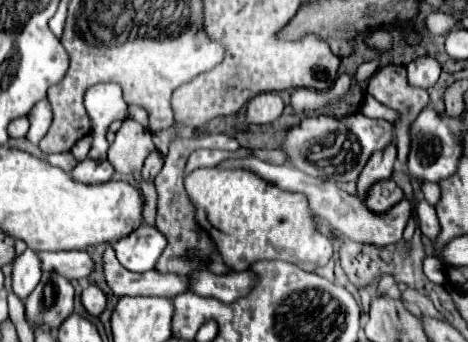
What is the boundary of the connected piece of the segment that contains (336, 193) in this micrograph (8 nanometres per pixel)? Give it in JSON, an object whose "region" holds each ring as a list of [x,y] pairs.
{"region":[[[248,157],[248,159],[240,159],[240,161],[224,161],[224,163],[220,163],[220,167],[244,167],[244,169],[250,169],[250,171],[258,173],[260,177],[264,177],[266,181],[270,181],[270,183],[282,187],[282,189],[306,193],[306,197],[310,201],[310,207],[322,217],[322,221],[326,221],[328,225],[332,225],[344,237],[348,237],[352,241],[358,241],[358,243],[368,243],[368,245],[378,245],[378,247],[396,243],[402,239],[404,229],[408,225],[408,219],[412,215],[410,201],[402,199],[398,205],[394,205],[394,209],[390,209],[390,213],[384,213],[382,217],[378,217],[376,213],[370,213],[364,207],[364,203],[358,201],[358,197],[348,195],[334,181],[324,181],[320,177],[306,175],[306,173],[294,169],[294,167],[288,167],[288,165],[278,167],[278,165],[264,163],[264,161],[256,159],[256,157]]]}

